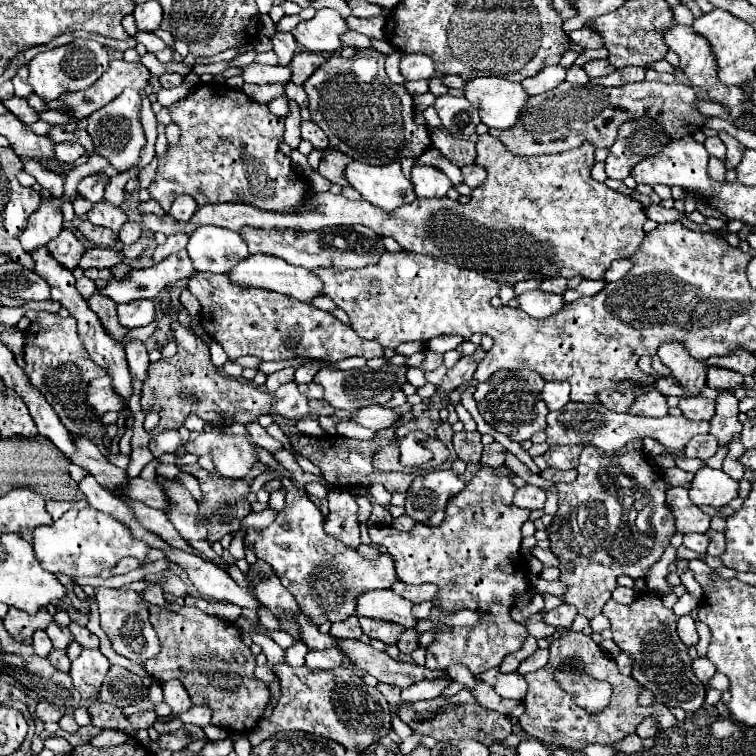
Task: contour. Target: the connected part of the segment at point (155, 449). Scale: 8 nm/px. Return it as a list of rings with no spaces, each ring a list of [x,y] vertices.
[[[166,430],[162,434],[156,434],[152,437],[148,445],[154,458],[162,456],[162,454],[175,454],[180,448],[180,436],[176,430]]]

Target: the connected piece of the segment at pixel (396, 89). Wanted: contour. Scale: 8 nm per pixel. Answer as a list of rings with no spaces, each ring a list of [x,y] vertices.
[[[374,48],[358,50],[354,58],[346,60],[338,54],[332,54],[306,82],[304,90],[310,100],[310,112],[312,120],[326,132],[330,138],[330,146],[352,156],[354,160],[360,160],[364,164],[390,164],[404,156],[418,158],[428,146],[430,146],[430,134],[426,126],[414,124],[414,104],[412,96],[406,92],[404,86],[398,86],[390,82],[390,78],[384,72],[384,60],[386,56],[376,52]]]

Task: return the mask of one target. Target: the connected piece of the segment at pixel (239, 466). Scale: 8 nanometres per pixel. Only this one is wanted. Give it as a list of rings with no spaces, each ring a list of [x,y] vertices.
[[[222,430],[202,432],[196,442],[188,442],[186,450],[198,456],[212,454],[214,466],[222,476],[240,478],[258,462],[248,436],[228,436]]]

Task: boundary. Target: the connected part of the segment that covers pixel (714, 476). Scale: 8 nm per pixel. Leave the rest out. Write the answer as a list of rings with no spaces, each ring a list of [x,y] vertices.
[[[700,468],[692,480],[690,500],[696,506],[720,508],[738,496],[738,482],[732,480],[724,470]]]

